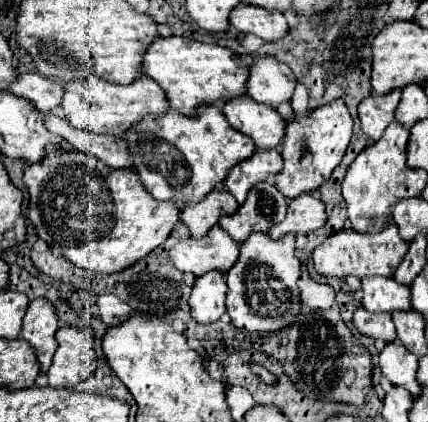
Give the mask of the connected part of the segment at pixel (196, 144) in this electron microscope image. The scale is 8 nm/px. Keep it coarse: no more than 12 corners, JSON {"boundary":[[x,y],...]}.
{"boundary":[[215,104],[125,140],[157,200],[199,202],[255,152]]}

